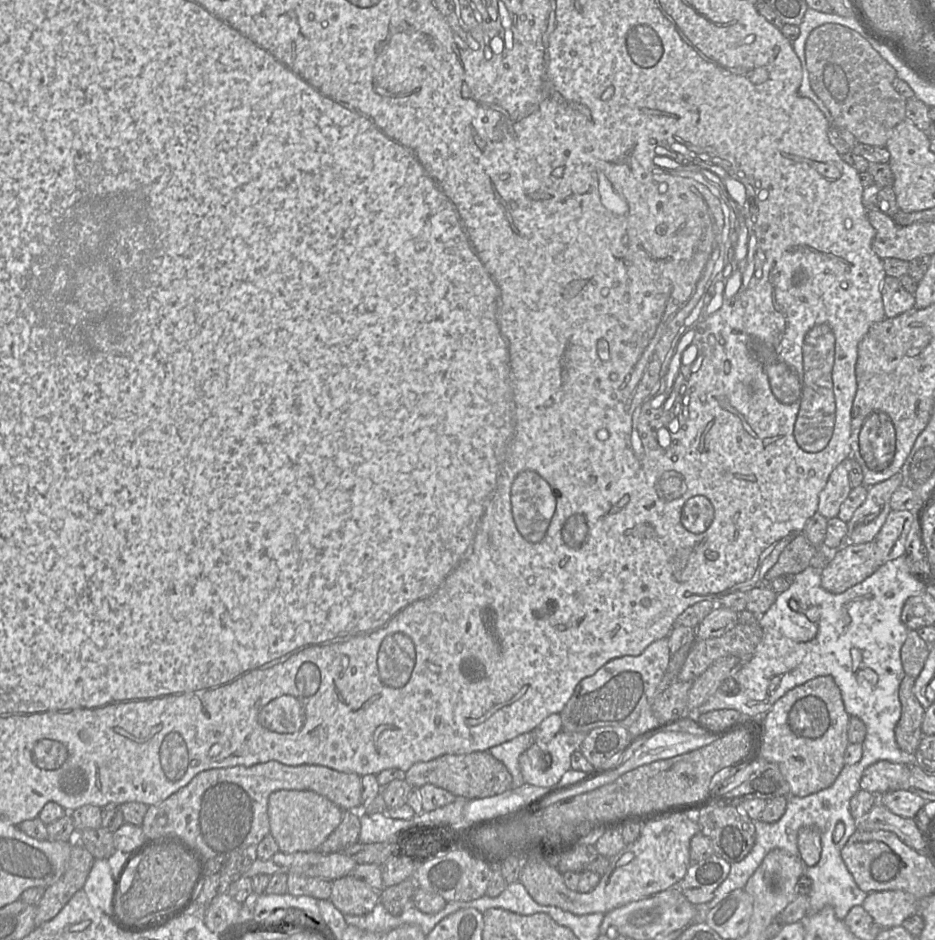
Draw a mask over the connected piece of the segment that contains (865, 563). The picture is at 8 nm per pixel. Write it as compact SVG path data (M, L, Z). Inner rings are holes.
M874 541L845 543L833 551L821 570L821 586L830 593L843 593L873 574L882 564Z

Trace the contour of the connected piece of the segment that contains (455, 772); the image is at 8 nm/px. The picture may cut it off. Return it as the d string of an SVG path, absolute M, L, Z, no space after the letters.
M489 750L468 754L445 754L429 761L417 762L405 774L405 780L413 789L418 789L425 784L433 784L451 792L456 797L467 799L494 796L512 788L511 773Z

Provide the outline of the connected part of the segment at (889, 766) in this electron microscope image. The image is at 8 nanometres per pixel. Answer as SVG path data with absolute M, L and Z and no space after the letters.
M887 760L877 761L864 770L860 787L876 795L905 790L911 774L911 766Z

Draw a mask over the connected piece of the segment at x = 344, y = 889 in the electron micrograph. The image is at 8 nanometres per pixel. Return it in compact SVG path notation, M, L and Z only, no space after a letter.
M350 874L332 881L330 900L343 915L365 915L380 901L379 892Z

